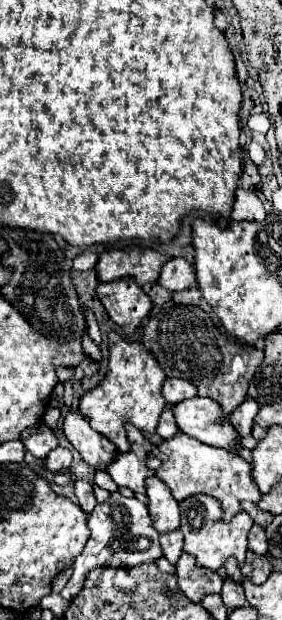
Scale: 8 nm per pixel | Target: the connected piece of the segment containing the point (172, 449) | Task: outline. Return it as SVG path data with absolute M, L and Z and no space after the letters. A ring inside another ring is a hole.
M178 432L176 436L162 440L158 444L158 450L166 456L166 460L160 460L158 456L150 454L146 458L148 468L154 470L154 474L172 490L172 496L176 500L184 500L194 494L210 494L216 500L220 500L222 510L224 510L224 520L232 520L242 508L240 502L258 502L260 500L260 490L256 488L252 476L250 476L250 466L244 462L236 452L226 452L208 444L202 444L184 432Z

